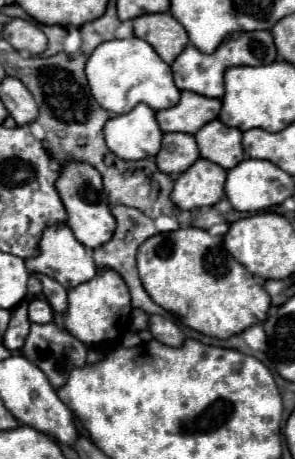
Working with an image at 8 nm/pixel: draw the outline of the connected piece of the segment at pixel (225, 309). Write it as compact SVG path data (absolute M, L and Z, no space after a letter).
M189 226L151 236L137 250L137 268L151 300L205 336L225 340L267 318L269 294L227 254L223 238L209 236L207 230Z

